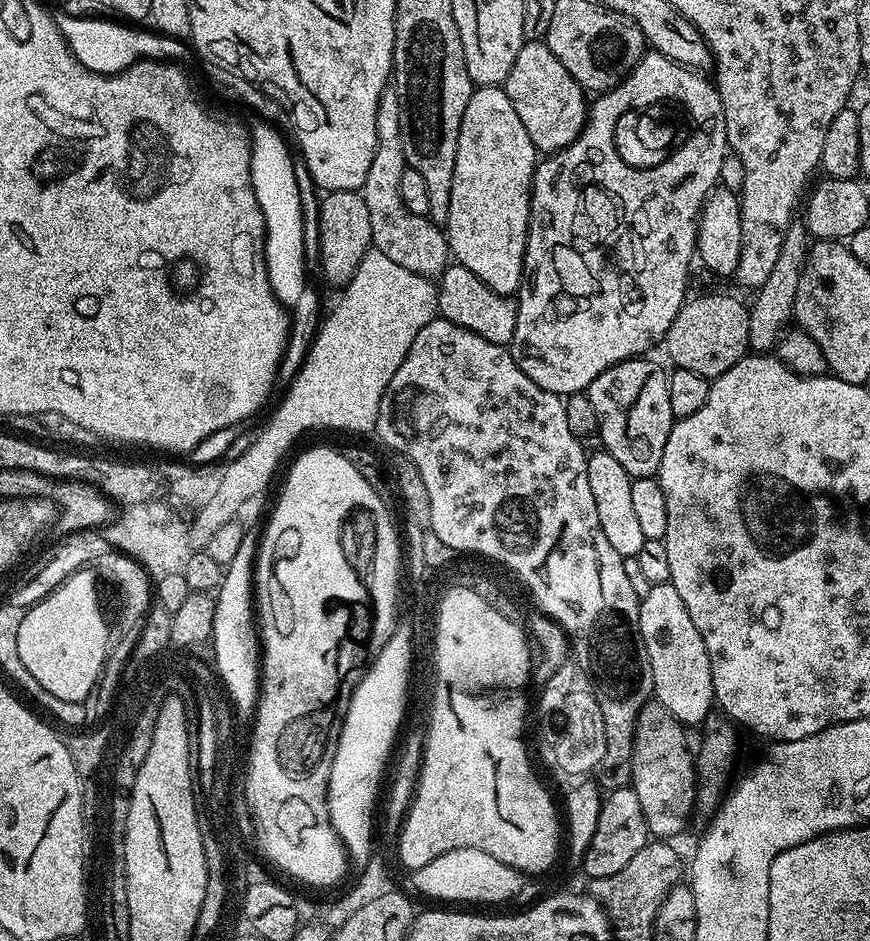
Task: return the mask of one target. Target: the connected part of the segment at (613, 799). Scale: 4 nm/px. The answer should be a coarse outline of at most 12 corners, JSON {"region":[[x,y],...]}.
{"region":[[638,790],[603,793],[588,876],[614,874],[654,836]]}

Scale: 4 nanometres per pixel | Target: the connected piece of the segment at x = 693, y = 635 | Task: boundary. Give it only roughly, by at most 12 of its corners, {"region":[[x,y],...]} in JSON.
{"region":[[651,585],[640,637],[655,703],[685,726],[714,708],[710,654],[678,590]]}

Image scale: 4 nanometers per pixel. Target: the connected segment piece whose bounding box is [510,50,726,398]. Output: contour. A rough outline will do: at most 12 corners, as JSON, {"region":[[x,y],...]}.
{"region":[[645,51],[532,176],[510,351],[583,393],[684,304],[698,200],[614,126],[679,102],[712,156],[713,81]]}

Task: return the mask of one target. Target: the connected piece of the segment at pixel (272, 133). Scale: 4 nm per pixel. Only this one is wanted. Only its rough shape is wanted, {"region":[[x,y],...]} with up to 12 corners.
{"region":[[250,127],[250,178],[266,274],[287,310],[310,287],[293,149]]}

